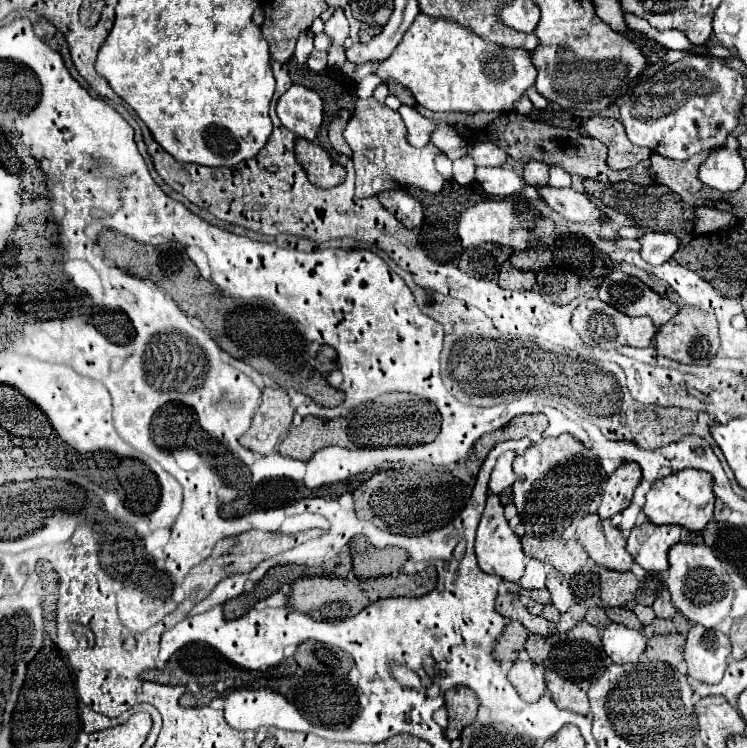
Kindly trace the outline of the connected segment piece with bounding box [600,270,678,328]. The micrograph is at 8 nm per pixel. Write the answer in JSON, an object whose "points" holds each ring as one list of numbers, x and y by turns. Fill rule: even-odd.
{"points":[[618,270,608,274,600,284,600,300,626,316,648,316,656,328,666,324,678,312,676,304,660,298,638,278]]}

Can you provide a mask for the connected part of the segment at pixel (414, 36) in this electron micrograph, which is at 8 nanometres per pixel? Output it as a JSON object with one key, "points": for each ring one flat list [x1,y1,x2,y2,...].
{"points":[[418,14,394,54,380,62,376,72,384,82,394,80,408,88,416,102,432,112,506,112,536,80,530,52,486,42,468,28,448,20]]}

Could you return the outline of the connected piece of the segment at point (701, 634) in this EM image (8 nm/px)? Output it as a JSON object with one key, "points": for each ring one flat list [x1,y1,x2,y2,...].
{"points":[[700,626,690,628,684,644,684,658,688,664,688,674,692,678,708,684,720,682,728,656,730,638,726,634]]}

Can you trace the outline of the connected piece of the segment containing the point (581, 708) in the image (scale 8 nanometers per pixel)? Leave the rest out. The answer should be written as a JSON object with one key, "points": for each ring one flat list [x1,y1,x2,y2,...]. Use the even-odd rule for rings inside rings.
{"points":[[546,670,546,688,550,690,550,696,558,708,572,710,584,716,588,714,590,706,586,700,586,692,582,692,576,682,558,676,554,670]]}

